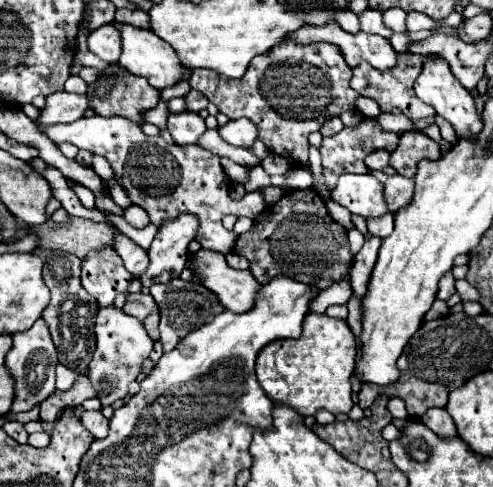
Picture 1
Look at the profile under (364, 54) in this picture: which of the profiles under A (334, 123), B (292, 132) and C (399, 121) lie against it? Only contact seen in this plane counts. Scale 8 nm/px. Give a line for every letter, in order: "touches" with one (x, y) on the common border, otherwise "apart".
A: apart
B: touches (320, 43)
C: apart

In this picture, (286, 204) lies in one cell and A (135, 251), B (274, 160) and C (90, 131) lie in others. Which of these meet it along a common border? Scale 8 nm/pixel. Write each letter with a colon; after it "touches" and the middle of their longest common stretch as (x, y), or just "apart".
A: apart
B: apart
C: touches (235, 243)

